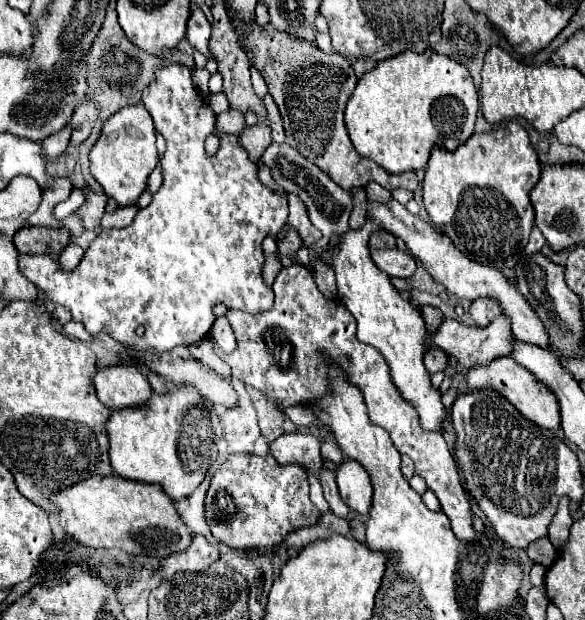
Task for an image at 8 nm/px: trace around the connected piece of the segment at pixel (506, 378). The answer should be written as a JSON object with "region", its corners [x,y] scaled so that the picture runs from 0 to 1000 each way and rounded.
{"region":[[[874,574],[846,577],[832,590],[802,594],[795,603],[795,616],[798,616],[798,629],[805,629],[805,632],[819,629],[819,626],[839,626],[839,629],[853,632],[853,639],[860,639],[870,652],[877,652],[911,684],[918,684],[925,690],[938,690],[938,694],[956,694],[956,652],[952,652],[949,639],[932,623],[925,623],[908,606],[908,600],[901,600],[894,590],[887,590],[880,581],[874,581]]]}

